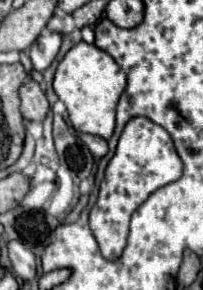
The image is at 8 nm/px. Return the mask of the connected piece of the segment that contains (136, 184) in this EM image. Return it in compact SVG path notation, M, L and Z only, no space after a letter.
M133 117L121 137L113 159L107 165L105 179L99 189L99 199L91 209L89 225L101 247L105 259L117 259L125 247L129 221L133 211L145 203L145 199L163 185L169 185L181 177L183 163L175 153L171 135L157 123L145 117Z

